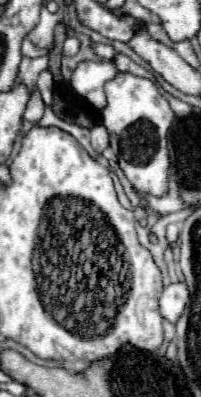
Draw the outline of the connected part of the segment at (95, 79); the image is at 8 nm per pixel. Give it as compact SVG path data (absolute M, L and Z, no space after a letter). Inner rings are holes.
M80 62L72 73L70 79L71 88L82 98L86 98L96 110L102 110L106 106L104 96L104 84L116 76L114 64L104 62Z

